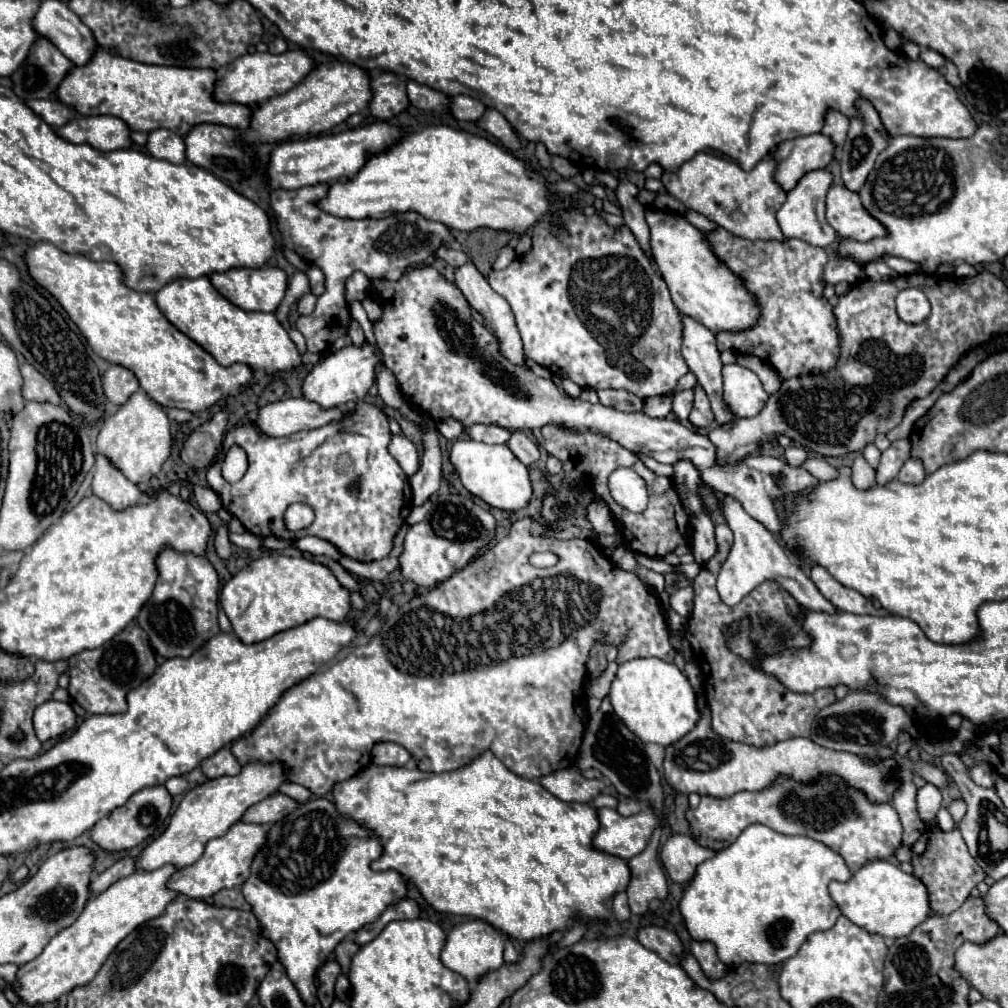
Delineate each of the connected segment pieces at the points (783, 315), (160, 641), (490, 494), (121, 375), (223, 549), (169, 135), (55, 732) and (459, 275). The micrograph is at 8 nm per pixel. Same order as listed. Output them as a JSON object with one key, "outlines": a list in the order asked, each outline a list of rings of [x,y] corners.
{"outlines":[[[[715,228],[711,232],[705,232],[705,240],[711,248],[711,252],[733,272],[741,278],[743,286],[753,294],[759,306],[759,318],[753,328],[741,330],[741,332],[719,332],[717,334],[717,348],[723,350],[735,350],[739,354],[751,354],[757,358],[767,360],[781,378],[793,378],[799,374],[817,374],[833,368],[837,364],[839,356],[839,336],[835,330],[835,316],[831,304],[821,298],[823,294],[823,266],[827,264],[827,252],[823,248],[811,246],[803,240],[743,240],[739,236],[733,236],[731,232],[723,228]]],[[[163,548],[157,554],[155,560],[157,566],[157,584],[155,590],[151,594],[151,598],[143,604],[143,608],[139,610],[137,616],[137,624],[147,632],[149,642],[153,646],[153,650],[157,654],[161,654],[163,658],[187,658],[195,652],[195,646],[201,646],[203,642],[207,642],[211,636],[219,634],[219,624],[217,624],[217,602],[219,602],[219,578],[215,568],[211,566],[211,562],[205,556],[197,556],[197,554],[183,554],[177,552],[173,548]]],[[[457,440],[449,452],[449,460],[455,466],[461,484],[477,498],[493,508],[519,510],[529,504],[533,494],[529,470],[523,466],[515,454],[505,444],[485,444],[475,440]]],[[[111,366],[103,374],[103,390],[109,402],[113,404],[125,404],[131,394],[139,390],[139,382],[135,374],[123,366]]],[[[223,524],[215,530],[215,552],[219,558],[227,560],[231,556],[231,542],[229,542],[229,528]]],[[[165,128],[149,132],[147,150],[151,156],[169,160],[173,164],[185,162],[185,144],[183,144],[181,136],[177,136],[171,130],[165,130]]],[[[47,700],[33,712],[33,728],[41,742],[57,738],[75,726],[75,712],[67,702]]],[[[467,262],[467,264],[455,268],[455,284],[459,286],[459,290],[463,292],[463,296],[467,298],[467,302],[469,302],[477,312],[483,314],[485,326],[497,336],[497,340],[499,340],[499,344],[501,344],[503,356],[509,358],[509,360],[515,362],[515,364],[523,364],[523,362],[525,362],[523,344],[521,344],[521,338],[519,338],[515,320],[513,320],[513,312],[511,312],[507,300],[501,298],[497,292],[493,292],[493,288],[491,288],[489,282],[483,278],[483,274],[473,266],[473,262]]]]}

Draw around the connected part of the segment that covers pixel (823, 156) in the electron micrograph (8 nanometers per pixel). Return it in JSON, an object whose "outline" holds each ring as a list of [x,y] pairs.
{"outline":[[[823,134],[785,140],[773,150],[773,160],[777,164],[773,178],[789,192],[807,172],[829,166],[833,160],[833,142]]]}

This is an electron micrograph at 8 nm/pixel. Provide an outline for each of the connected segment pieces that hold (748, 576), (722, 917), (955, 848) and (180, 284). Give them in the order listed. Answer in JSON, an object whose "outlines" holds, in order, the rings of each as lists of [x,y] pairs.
{"outlines":[[[[723,496],[721,500],[721,514],[727,522],[727,526],[733,530],[735,534],[735,544],[733,550],[729,554],[729,558],[725,560],[719,578],[717,578],[717,590],[721,600],[727,606],[735,606],[739,604],[753,588],[757,588],[759,584],[763,584],[765,580],[775,580],[777,584],[781,584],[805,610],[813,610],[813,612],[835,612],[835,606],[817,590],[817,586],[809,580],[809,576],[799,568],[799,564],[789,556],[789,552],[777,542],[777,538],[755,518],[751,518],[745,508],[733,498],[733,496]]],[[[751,824],[731,846],[697,866],[695,876],[683,888],[679,910],[689,936],[699,942],[715,944],[719,960],[725,966],[739,966],[743,962],[771,966],[795,956],[809,934],[835,926],[841,912],[831,900],[827,884],[831,880],[847,882],[849,878],[851,872],[845,860],[825,844],[807,836],[783,836],[767,826]]],[[[955,826],[953,832],[927,830],[915,842],[911,852],[913,852],[913,862],[911,862],[913,874],[929,888],[931,910],[939,916],[945,916],[945,914],[951,914],[953,910],[957,910],[969,898],[969,890],[985,878],[985,872],[969,856],[967,846],[965,846],[957,826]]],[[[207,276],[201,278],[179,278],[171,284],[167,284],[165,288],[161,288],[155,294],[157,306],[159,310],[165,314],[165,318],[177,328],[181,330],[185,336],[189,336],[193,342],[197,342],[203,350],[207,350],[221,366],[231,366],[231,364],[245,364],[249,366],[253,372],[257,370],[265,370],[269,376],[275,376],[277,372],[289,372],[293,368],[299,368],[303,364],[314,365],[321,358],[321,353],[306,352],[304,355],[299,354],[297,346],[293,344],[293,340],[289,338],[287,330],[279,324],[279,320],[269,314],[269,312],[245,312],[241,308],[237,308],[235,304],[231,304],[227,298],[223,298],[213,284],[209,282]]]]}

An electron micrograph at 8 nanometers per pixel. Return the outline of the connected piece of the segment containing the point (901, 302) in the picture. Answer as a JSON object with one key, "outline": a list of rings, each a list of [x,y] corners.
{"outline":[[[919,288],[901,290],[897,294],[897,298],[895,298],[895,306],[897,306],[899,318],[903,322],[907,322],[907,324],[921,324],[931,314],[929,300],[927,300],[927,296]]]}

